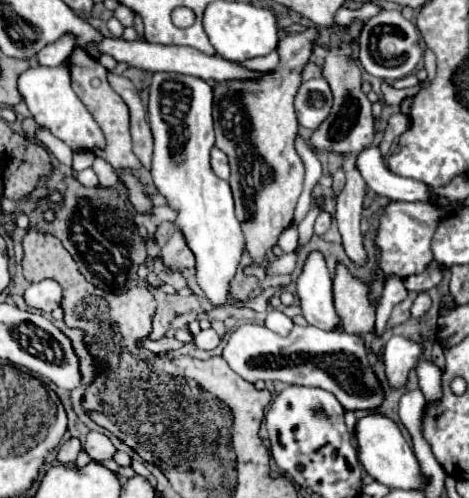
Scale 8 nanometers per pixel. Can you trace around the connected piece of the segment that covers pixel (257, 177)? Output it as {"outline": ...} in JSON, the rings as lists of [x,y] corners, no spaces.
{"outline":[[[317,28],[303,34],[289,34],[279,40],[279,64],[257,80],[225,80],[213,86],[215,146],[223,150],[231,164],[231,190],[237,218],[247,232],[247,250],[255,264],[267,260],[267,252],[277,244],[279,234],[291,224],[293,210],[303,190],[305,168],[295,150],[297,118],[293,98],[301,84],[301,74],[313,54]]]}

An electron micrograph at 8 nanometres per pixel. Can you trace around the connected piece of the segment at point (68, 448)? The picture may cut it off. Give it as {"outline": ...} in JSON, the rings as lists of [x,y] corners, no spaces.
{"outline":[[[69,438],[67,442],[61,444],[61,448],[59,448],[59,452],[57,452],[57,460],[59,460],[61,464],[73,464],[79,452],[81,452],[81,442],[79,442],[79,438]]]}

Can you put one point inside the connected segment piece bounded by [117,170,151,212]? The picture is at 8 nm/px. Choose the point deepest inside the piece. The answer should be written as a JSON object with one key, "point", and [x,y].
{"point":[137,195]}

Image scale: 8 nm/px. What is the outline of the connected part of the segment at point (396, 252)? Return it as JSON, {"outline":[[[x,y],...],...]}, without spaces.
{"outline":[[[395,202],[389,204],[383,214],[379,216],[377,236],[373,240],[377,252],[379,252],[379,264],[383,274],[383,282],[389,276],[397,276],[401,280],[411,274],[421,274],[433,260],[431,251],[431,238],[439,222],[445,220],[449,212],[437,206],[423,206],[423,202]]]}

